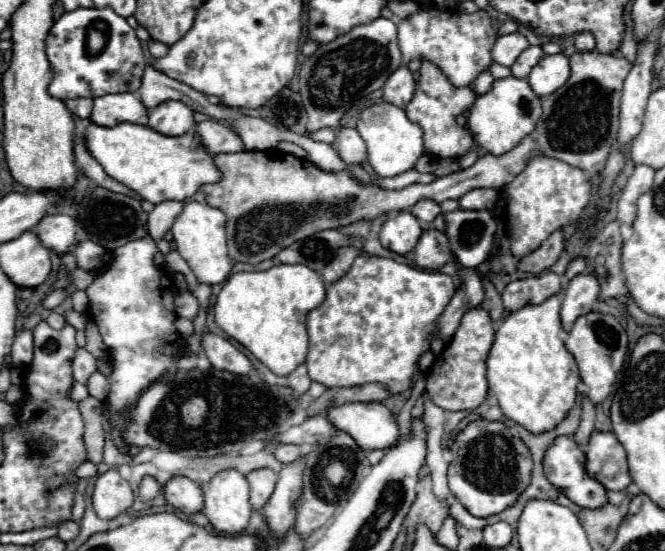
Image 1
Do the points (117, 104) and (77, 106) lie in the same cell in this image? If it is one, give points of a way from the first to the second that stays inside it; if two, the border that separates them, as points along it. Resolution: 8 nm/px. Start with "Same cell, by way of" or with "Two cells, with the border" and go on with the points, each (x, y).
Two cells, with the border (89, 120), (93, 109), (93, 100)

